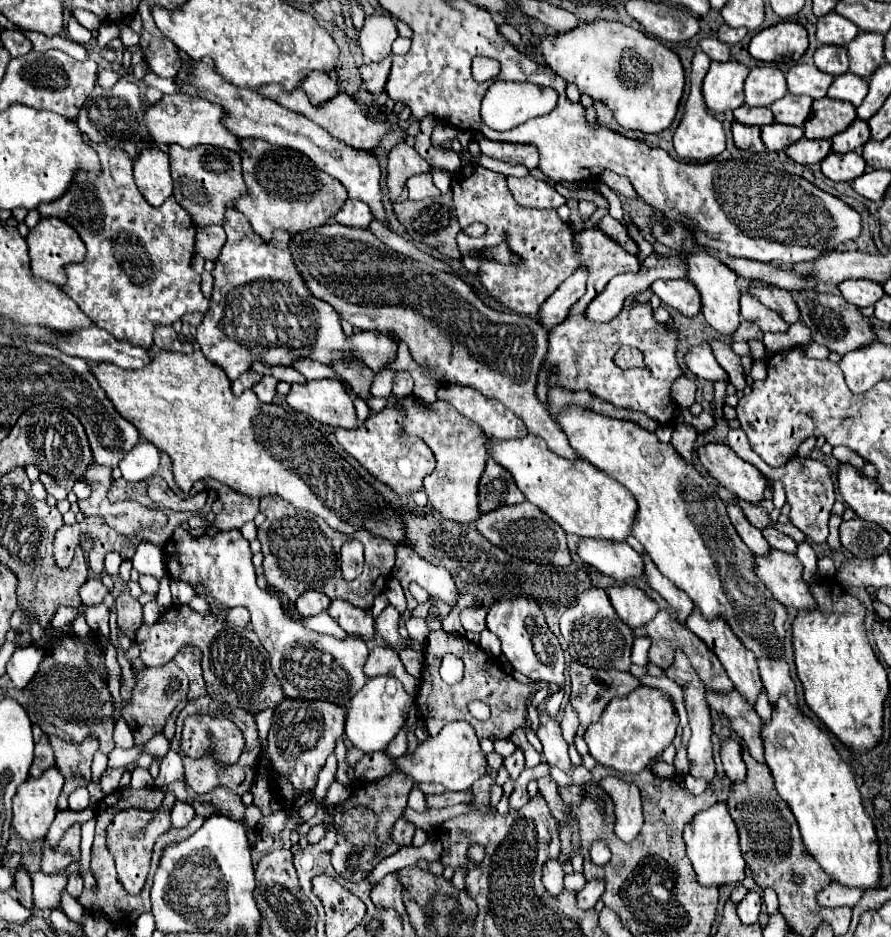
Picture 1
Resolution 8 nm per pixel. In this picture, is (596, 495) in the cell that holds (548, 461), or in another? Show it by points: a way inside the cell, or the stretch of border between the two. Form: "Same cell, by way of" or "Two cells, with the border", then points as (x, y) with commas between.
Same cell, by way of (565, 491)

